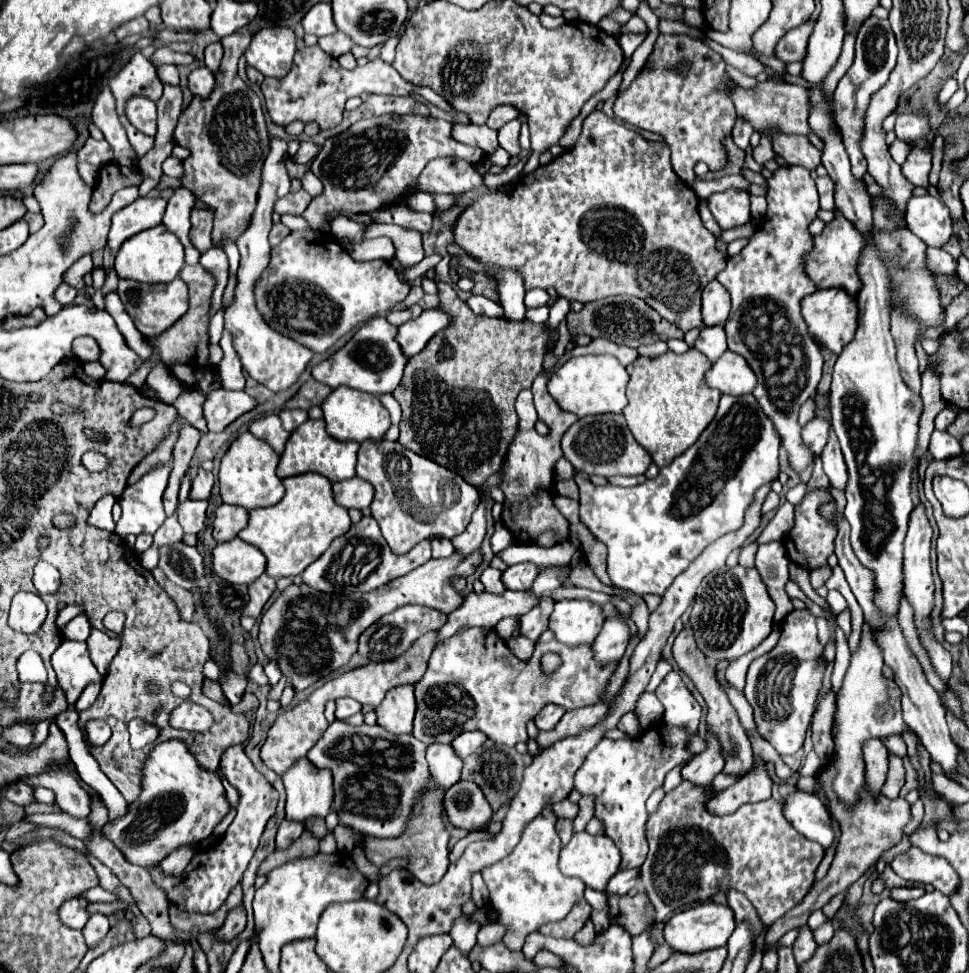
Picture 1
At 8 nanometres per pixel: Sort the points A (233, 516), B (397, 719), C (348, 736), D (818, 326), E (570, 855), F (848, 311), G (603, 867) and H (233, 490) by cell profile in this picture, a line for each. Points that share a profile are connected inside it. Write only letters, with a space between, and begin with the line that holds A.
A
B
C
D F
E G
H

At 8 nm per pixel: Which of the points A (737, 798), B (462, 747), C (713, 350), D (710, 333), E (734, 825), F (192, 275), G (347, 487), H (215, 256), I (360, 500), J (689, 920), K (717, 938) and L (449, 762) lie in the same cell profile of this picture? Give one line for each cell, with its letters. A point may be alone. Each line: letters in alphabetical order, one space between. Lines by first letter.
A
B
C D
E
F
G I
H
J K
L

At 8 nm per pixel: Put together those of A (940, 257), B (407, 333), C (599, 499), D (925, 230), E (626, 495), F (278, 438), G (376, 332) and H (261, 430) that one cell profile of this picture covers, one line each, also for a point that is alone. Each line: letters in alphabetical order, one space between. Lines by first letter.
A
B
C E
D
F H
G

